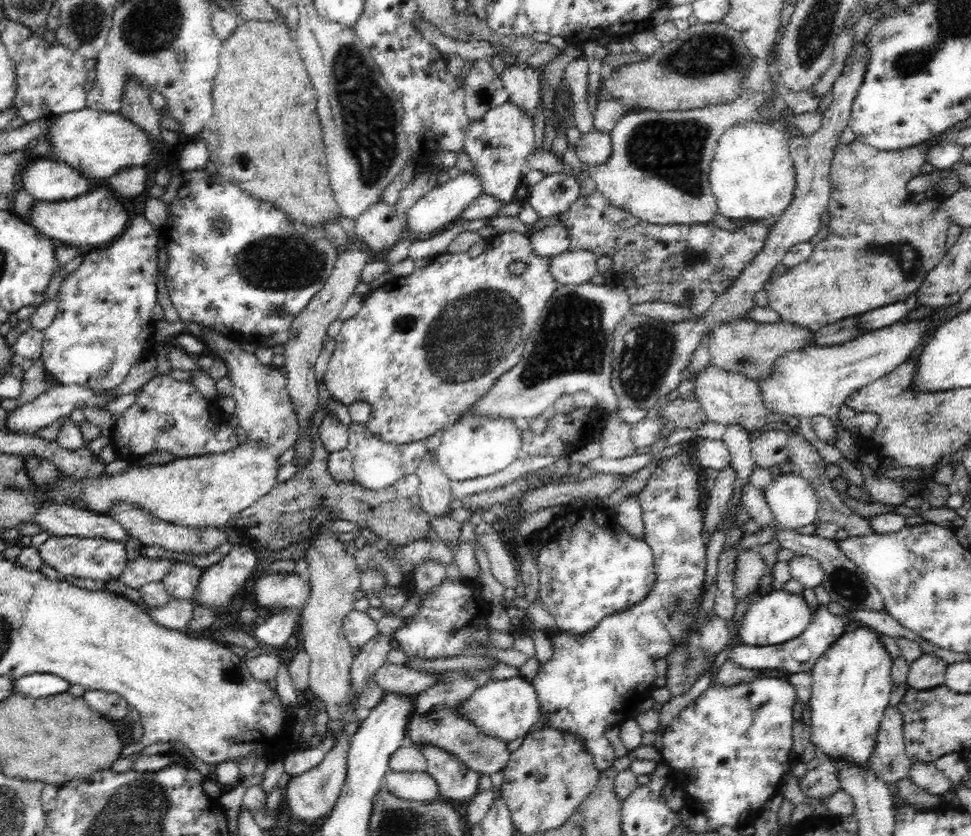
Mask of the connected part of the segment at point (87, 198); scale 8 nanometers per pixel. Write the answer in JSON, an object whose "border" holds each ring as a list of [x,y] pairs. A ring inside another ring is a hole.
{"border":[[[93,188],[88,194],[66,201],[35,202],[30,213],[31,220],[26,223],[36,228],[43,236],[56,243],[63,242],[81,248],[93,249],[108,246],[117,240],[129,224],[129,217],[123,206],[116,200],[115,192],[106,188]],[[106,199],[110,203],[108,210],[100,210],[100,202]]]}

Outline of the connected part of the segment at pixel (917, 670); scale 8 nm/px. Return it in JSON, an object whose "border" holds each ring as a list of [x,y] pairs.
{"border":[[[924,650],[924,654],[910,664],[907,684],[916,690],[932,690],[942,686],[945,682],[947,666],[941,655],[935,656]]]}

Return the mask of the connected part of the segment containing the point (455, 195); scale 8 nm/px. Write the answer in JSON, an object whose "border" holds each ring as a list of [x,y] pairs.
{"border":[[[474,170],[472,173],[460,173],[455,178],[450,178],[444,185],[436,186],[434,190],[428,192],[423,198],[420,198],[408,212],[406,212],[406,228],[404,235],[409,234],[415,238],[420,234],[432,234],[438,230],[445,230],[452,223],[458,220],[462,210],[478,196],[482,196],[482,182],[478,173]]]}

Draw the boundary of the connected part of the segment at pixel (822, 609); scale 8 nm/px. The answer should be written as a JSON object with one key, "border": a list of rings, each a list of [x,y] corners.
{"border":[[[818,605],[813,609],[812,620],[808,624],[808,628],[798,638],[778,644],[778,646],[747,646],[746,644],[736,646],[727,662],[738,664],[740,668],[747,670],[776,669],[790,674],[808,673],[816,665],[818,658],[830,649],[836,639],[848,630],[848,627],[849,623],[845,616],[834,615],[828,611],[827,606]]]}

